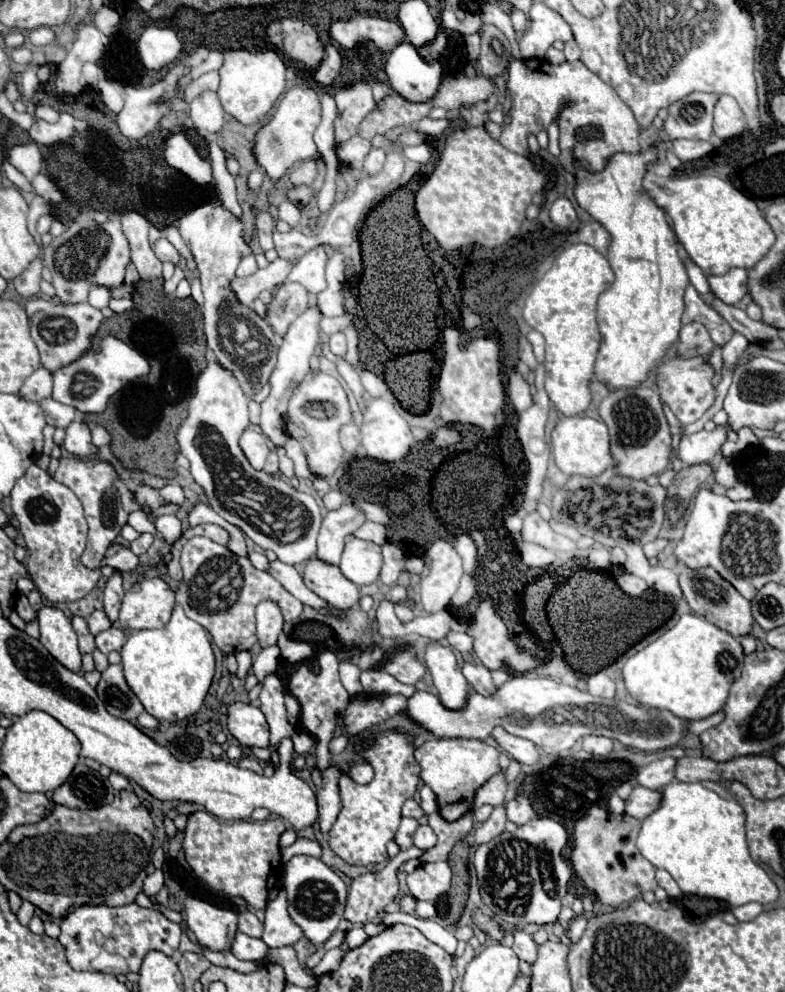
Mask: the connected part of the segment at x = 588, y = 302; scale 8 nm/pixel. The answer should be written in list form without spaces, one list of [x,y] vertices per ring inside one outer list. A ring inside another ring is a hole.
[[[574,243],[552,263],[550,271],[532,289],[524,305],[524,321],[546,339],[546,393],[564,415],[582,415],[590,405],[590,379],[600,347],[596,301],[614,283],[614,271],[604,255],[586,243]]]

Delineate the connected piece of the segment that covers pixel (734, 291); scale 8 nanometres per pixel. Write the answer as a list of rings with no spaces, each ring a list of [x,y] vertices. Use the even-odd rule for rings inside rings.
[[[730,269],[724,275],[710,275],[708,283],[716,297],[720,297],[724,303],[738,303],[746,291],[748,291],[748,271],[746,269]]]

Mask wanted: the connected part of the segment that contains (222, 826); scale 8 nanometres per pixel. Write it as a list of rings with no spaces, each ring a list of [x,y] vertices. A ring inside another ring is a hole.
[[[194,811],[188,815],[184,833],[186,861],[208,887],[228,897],[242,897],[254,909],[266,909],[270,889],[282,877],[278,839],[286,831],[282,819],[268,821],[230,821],[222,823],[208,811]]]

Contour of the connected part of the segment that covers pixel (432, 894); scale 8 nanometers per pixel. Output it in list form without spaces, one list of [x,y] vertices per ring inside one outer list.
[[[446,861],[422,863],[414,873],[408,875],[408,889],[416,899],[434,901],[450,889],[452,871]]]

